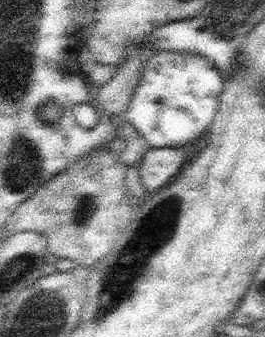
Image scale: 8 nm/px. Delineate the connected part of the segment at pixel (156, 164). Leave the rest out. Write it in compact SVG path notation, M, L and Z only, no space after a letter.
M181 148L151 149L142 158L140 175L149 194L167 185L187 164L187 156Z

